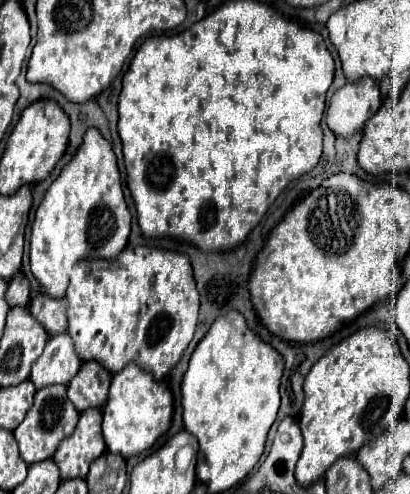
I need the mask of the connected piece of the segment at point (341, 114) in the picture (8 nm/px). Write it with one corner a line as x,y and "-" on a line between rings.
362,78
354,84
346,84
338,92
334,92
328,112
326,124
328,128
342,138
352,136
362,130
368,116
378,112
380,108
380,90
372,78

